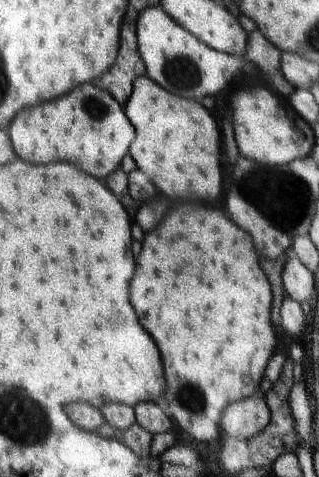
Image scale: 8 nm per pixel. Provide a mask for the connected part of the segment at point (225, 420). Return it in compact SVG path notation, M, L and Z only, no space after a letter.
M260 392L228 404L220 416L220 430L228 439L250 439L262 432L271 419L271 410Z

